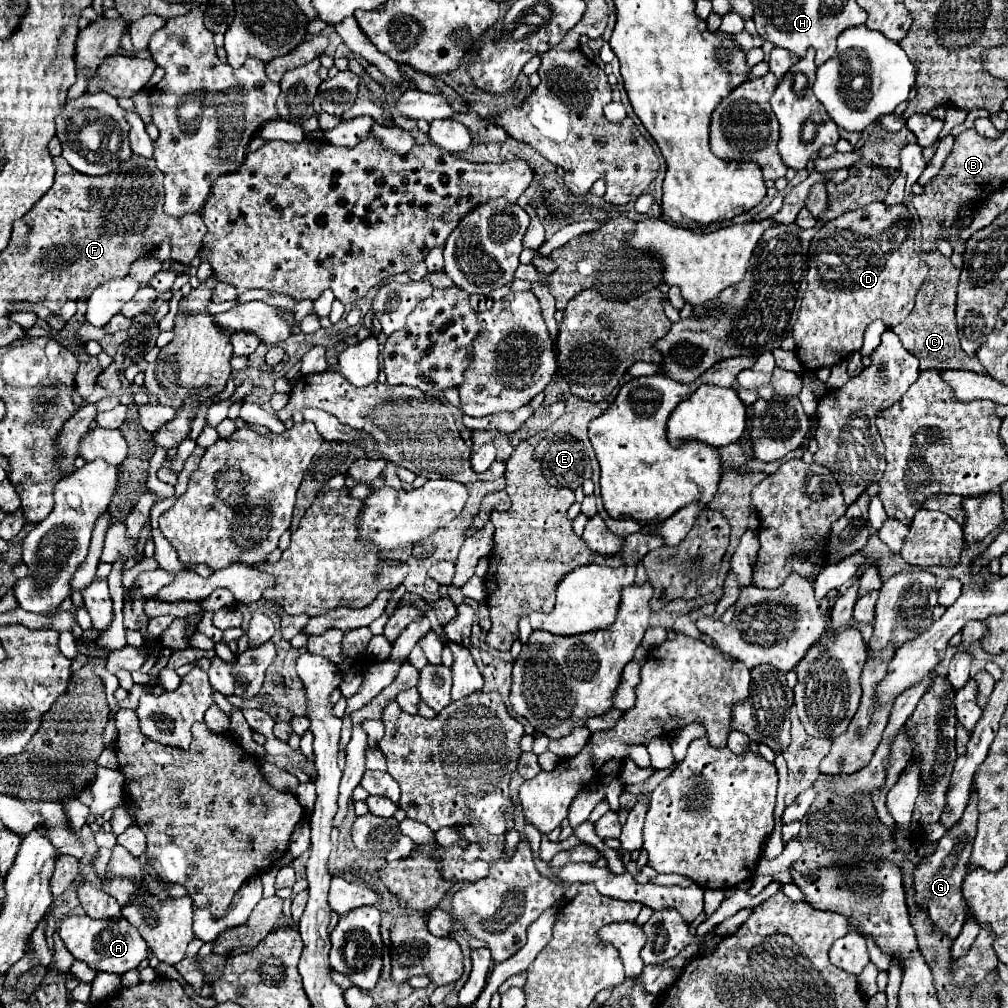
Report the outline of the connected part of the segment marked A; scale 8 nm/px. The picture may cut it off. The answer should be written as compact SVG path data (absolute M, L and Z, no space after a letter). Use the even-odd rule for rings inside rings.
M85 914L83 916L67 916L59 926L59 936L65 942L67 950L77 958L89 964L93 970L105 970L115 974L125 974L127 970L135 968L141 960L147 958L147 944L139 936L139 932L127 922L127 920L115 920L115 922L103 922L103 920L91 920Z

